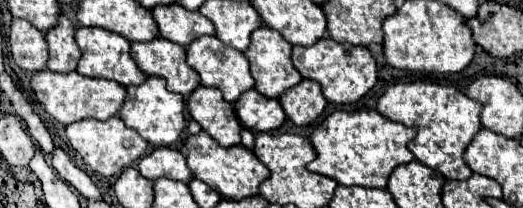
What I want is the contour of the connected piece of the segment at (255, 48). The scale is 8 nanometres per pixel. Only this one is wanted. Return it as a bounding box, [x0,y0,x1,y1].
[245,26,301,98]

